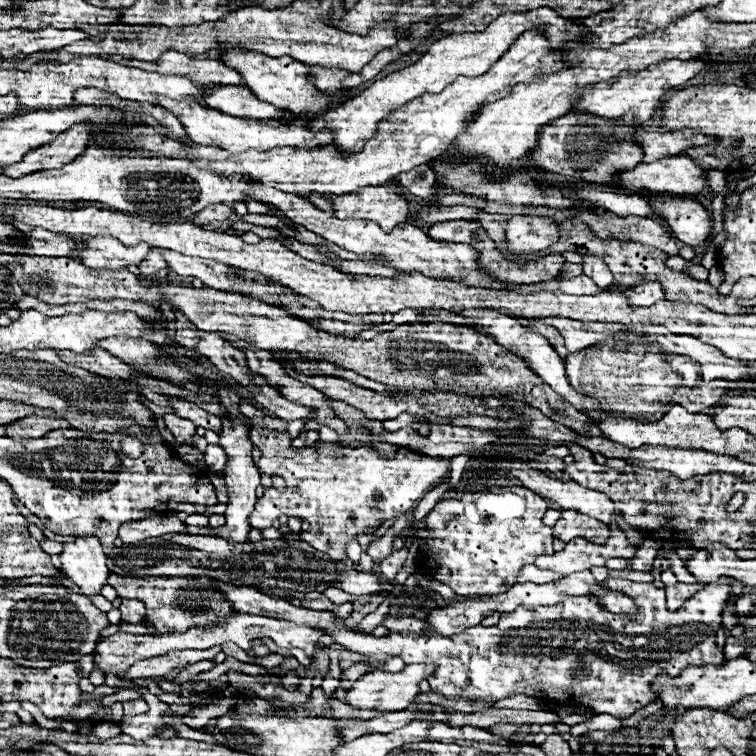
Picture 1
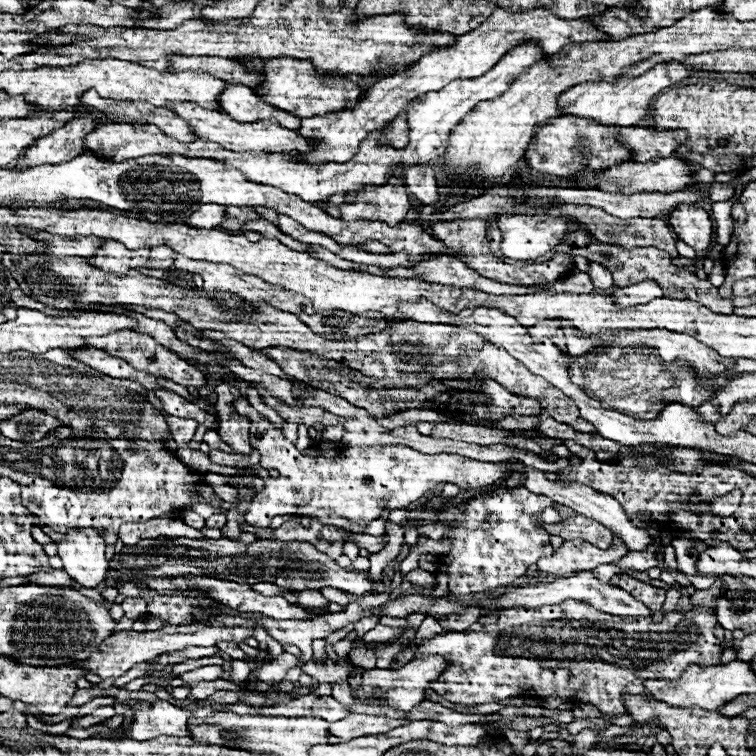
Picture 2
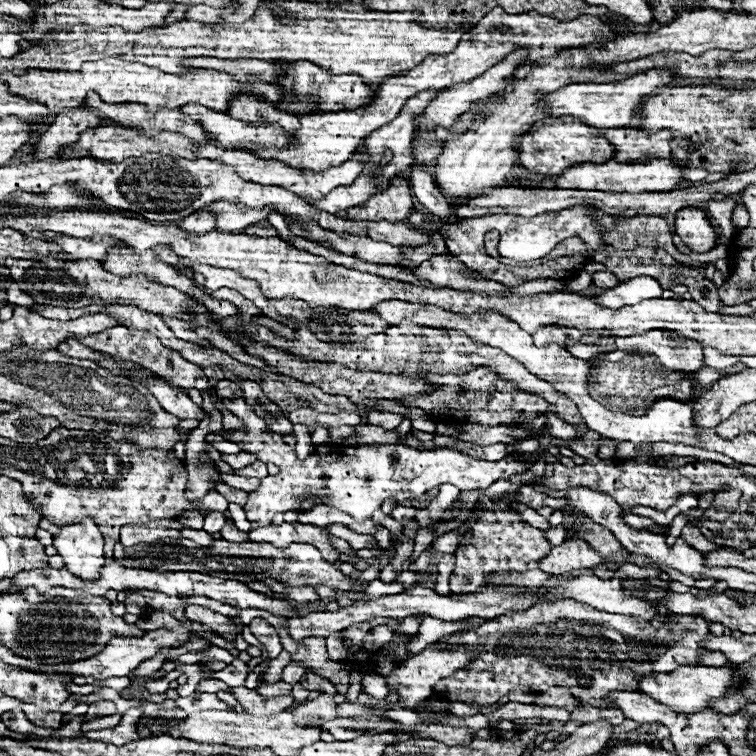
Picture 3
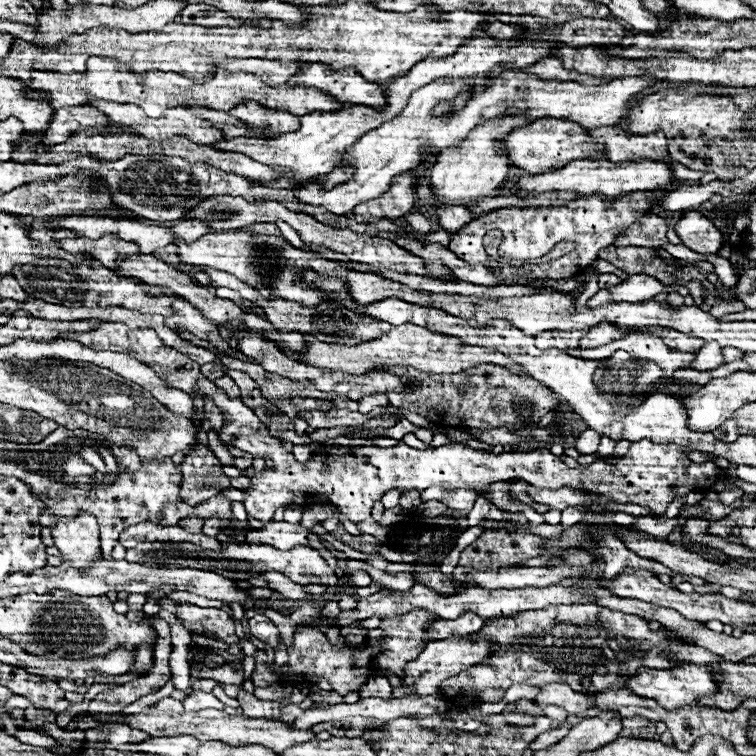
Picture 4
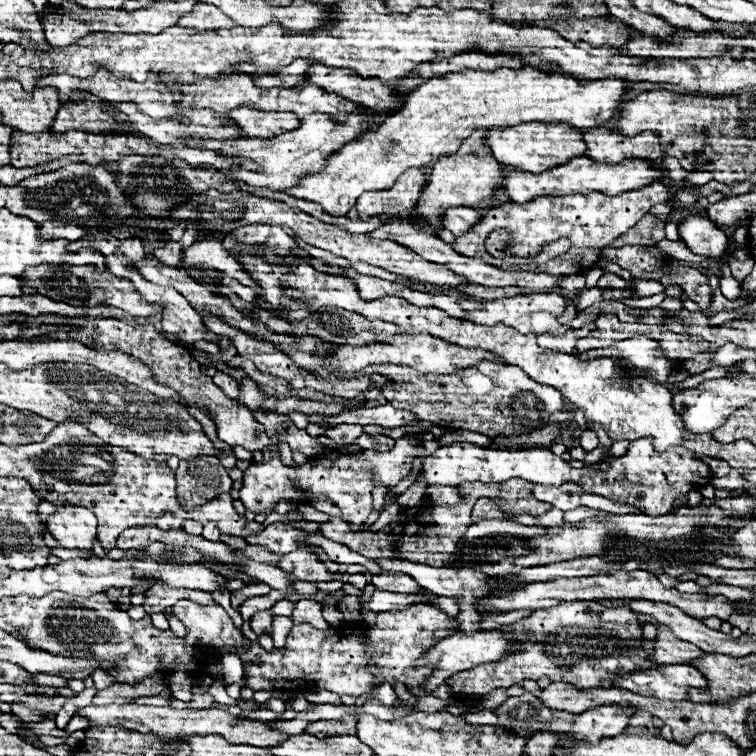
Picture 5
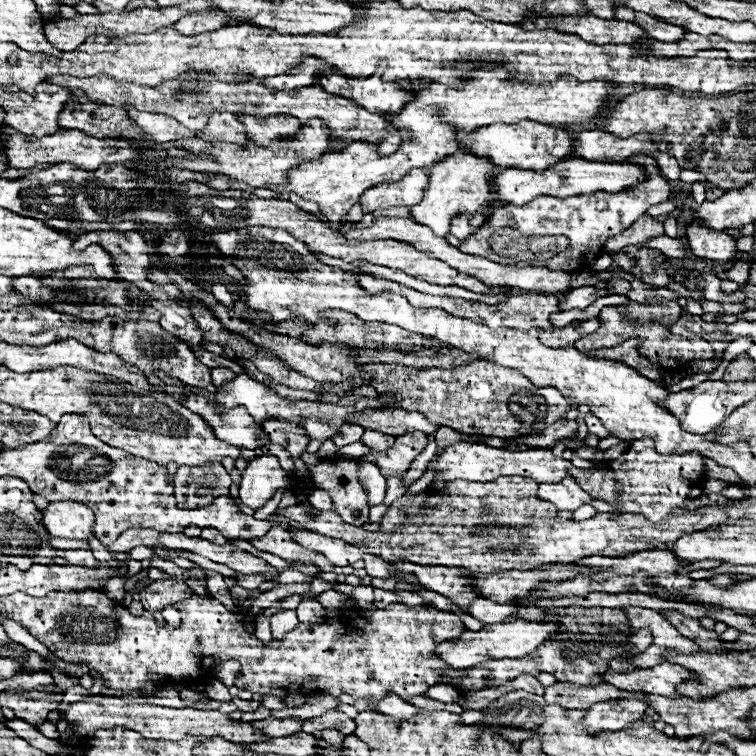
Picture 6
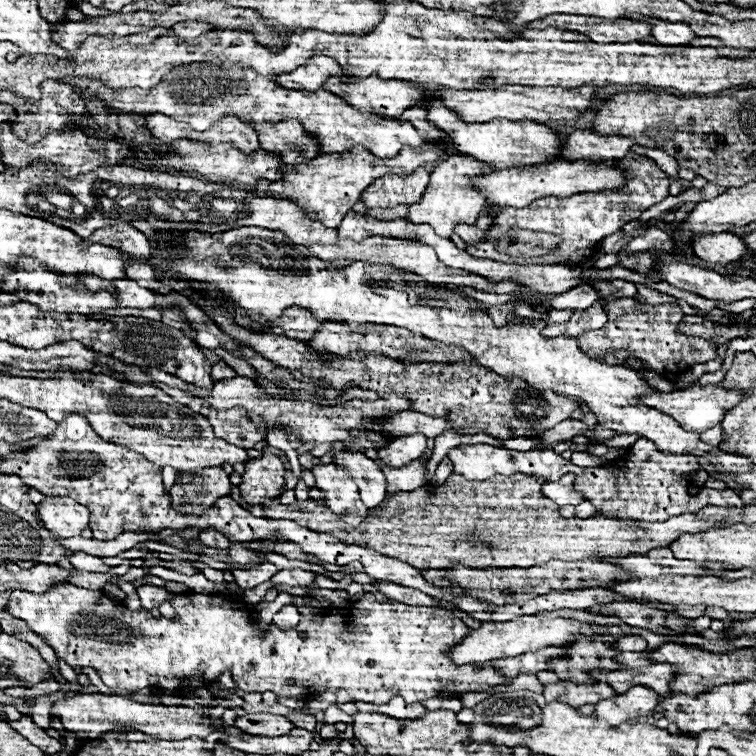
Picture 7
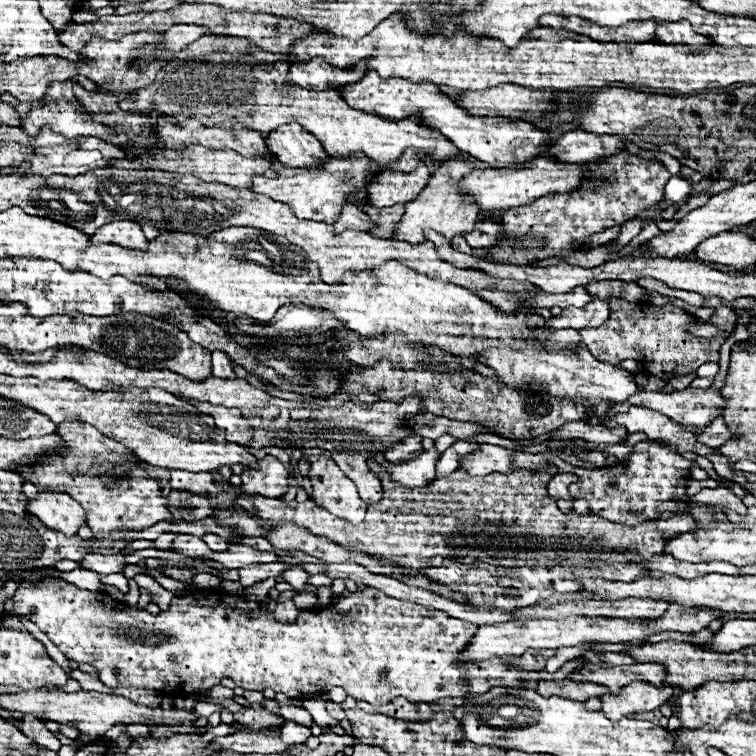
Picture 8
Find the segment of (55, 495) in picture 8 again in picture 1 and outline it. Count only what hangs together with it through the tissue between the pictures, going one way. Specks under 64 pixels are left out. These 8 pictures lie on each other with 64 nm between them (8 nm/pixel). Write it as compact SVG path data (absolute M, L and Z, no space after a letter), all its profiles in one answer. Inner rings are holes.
M92 536L64 544L60 560L62 572L80 588L80 594L94 596L106 586L110 576L106 568L106 554L102 552L100 542Z

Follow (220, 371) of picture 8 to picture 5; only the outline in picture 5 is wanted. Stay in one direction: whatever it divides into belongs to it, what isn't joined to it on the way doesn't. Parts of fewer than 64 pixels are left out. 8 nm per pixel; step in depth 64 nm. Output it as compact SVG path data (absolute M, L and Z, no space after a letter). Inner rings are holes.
M218 372L212 379L214 384L220 387L229 398L237 398L239 394L237 380L230 378L228 374L222 374L222 372Z

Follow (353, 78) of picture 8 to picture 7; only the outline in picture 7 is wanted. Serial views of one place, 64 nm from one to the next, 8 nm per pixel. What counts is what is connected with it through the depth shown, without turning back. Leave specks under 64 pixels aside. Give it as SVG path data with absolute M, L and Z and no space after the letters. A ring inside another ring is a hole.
M313 56L307 60L306 64L302 64L300 68L296 68L296 70L292 70L288 74L276 76L276 82L278 82L278 86L290 88L290 90L316 90L316 88L322 86L322 82L330 74L338 76L342 80L348 80L340 72L340 66L334 62L333 58Z

